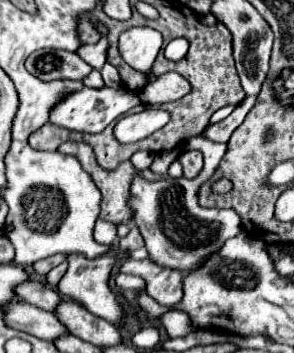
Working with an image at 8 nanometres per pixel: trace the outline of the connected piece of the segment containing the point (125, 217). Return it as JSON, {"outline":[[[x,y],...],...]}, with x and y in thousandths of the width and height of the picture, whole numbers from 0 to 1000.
{"outline":[[[224,399],[224,405],[211,405],[204,411],[204,422],[197,422],[204,433],[218,433],[218,439],[252,439],[252,445],[265,445],[265,456],[272,456],[272,467],[279,467],[279,479],[293,479],[293,490],[306,490],[306,501],[313,501],[313,513],[333,524],[333,535],[340,535],[340,547],[347,547],[347,598],[340,598],[340,620],[354,620],[354,626],[381,626],[381,632],[422,632],[422,637],[442,637],[449,632],[449,592],[442,592],[442,581],[435,581],[435,564],[442,564],[442,524],[449,524],[449,507],[463,501],[463,496],[476,496],[476,501],[490,501],[490,507],[503,507],[503,513],[544,513],[544,507],[558,507],[565,496],[531,496],[531,490],[517,490],[510,479],[497,479],[497,484],[463,484],[456,479],[456,467],[442,462],[442,456],[422,456],[422,462],[408,462],[388,484],[354,484],[333,462],[327,462],[327,445],[320,445],[320,428],[313,428],[313,416],[306,411],[293,411],[293,405],[252,405],[252,399]]]}

